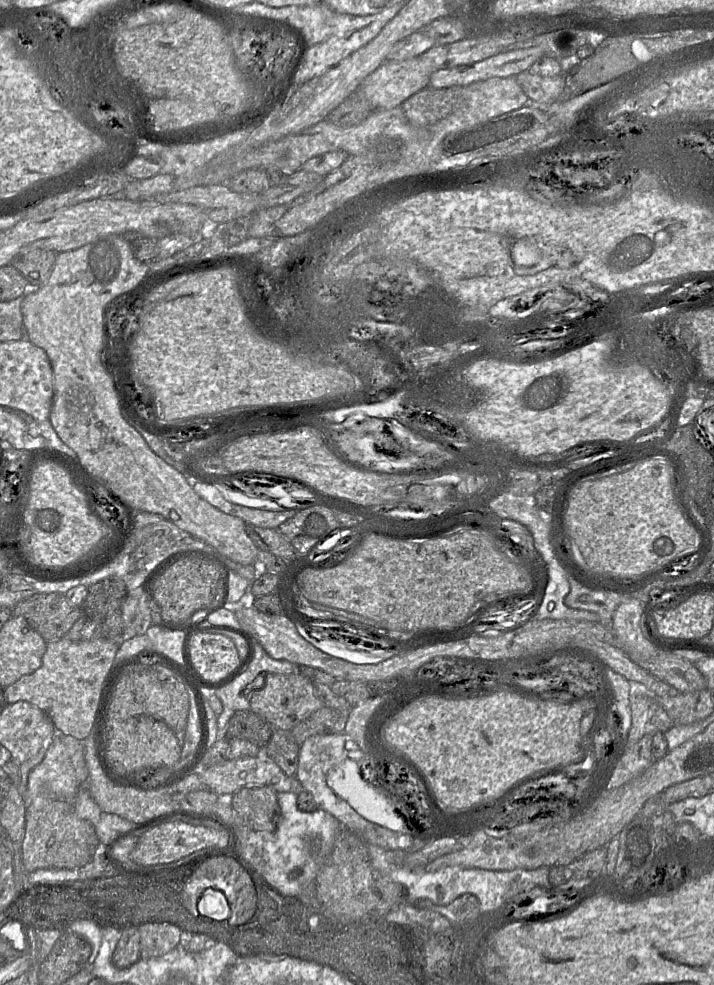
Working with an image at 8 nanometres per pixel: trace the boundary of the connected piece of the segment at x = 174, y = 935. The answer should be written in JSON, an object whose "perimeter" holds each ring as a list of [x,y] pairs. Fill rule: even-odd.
{"perimeter":[[[168,922],[146,923],[137,927],[140,936],[140,958],[167,954],[184,941],[185,930]]]}

